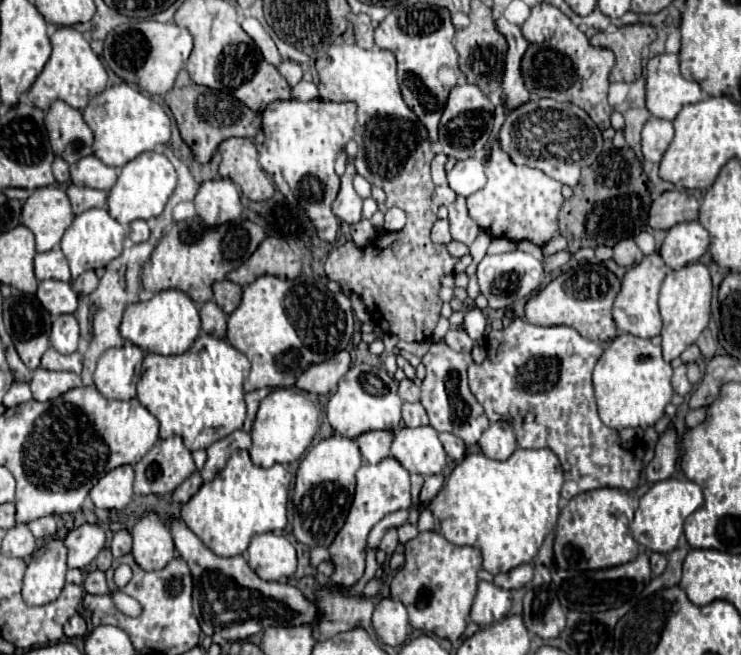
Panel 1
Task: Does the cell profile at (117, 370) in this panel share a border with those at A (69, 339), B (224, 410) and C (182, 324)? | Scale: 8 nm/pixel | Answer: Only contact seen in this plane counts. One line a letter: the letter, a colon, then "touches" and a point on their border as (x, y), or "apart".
A: apart
B: touches (137, 375)
C: touches (136, 346)

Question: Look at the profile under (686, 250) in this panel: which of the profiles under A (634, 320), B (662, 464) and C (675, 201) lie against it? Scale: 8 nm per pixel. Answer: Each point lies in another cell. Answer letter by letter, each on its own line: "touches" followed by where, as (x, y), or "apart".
A: touches (662, 259)
B: apart
C: touches (681, 222)

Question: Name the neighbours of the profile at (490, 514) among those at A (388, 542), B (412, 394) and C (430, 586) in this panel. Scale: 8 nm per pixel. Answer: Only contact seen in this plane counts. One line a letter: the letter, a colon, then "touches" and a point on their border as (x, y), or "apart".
A: apart
B: apart
C: touches (461, 545)

